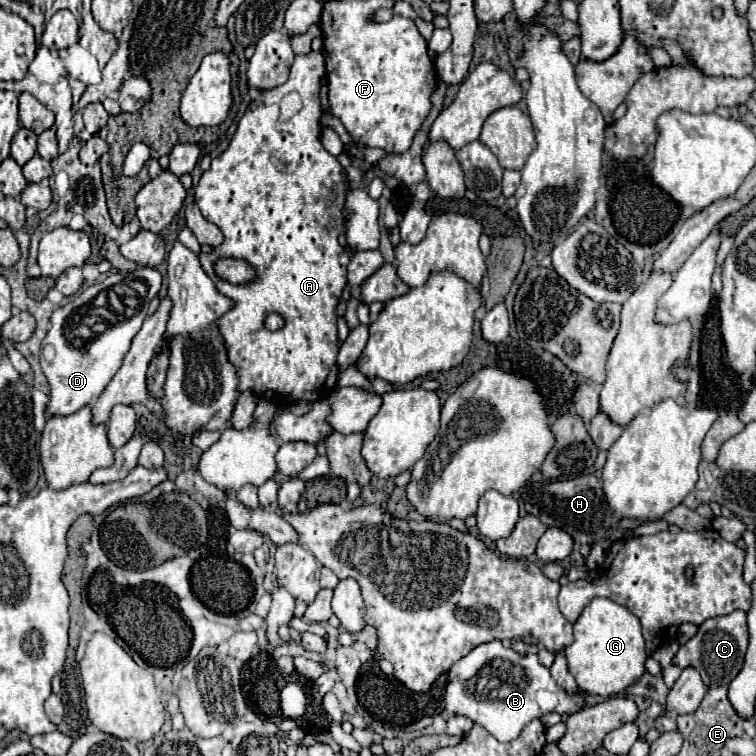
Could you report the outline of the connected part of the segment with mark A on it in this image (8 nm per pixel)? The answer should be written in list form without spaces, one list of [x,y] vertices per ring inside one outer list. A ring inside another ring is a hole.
[[[321,51],[295,55],[289,79],[275,89],[263,91],[261,97],[249,103],[229,147],[211,161],[211,169],[201,175],[201,181],[195,187],[195,203],[203,217],[215,223],[225,235],[225,241],[215,247],[213,253],[199,255],[199,259],[217,289],[235,301],[235,307],[217,323],[225,339],[229,359],[239,369],[239,391],[251,391],[253,395],[263,393],[263,399],[281,407],[289,407],[295,401],[315,403],[329,397],[339,375],[335,309],[347,285],[347,255],[351,253],[347,253],[337,239],[345,231],[341,209],[345,203],[347,179],[341,175],[339,161],[321,145],[321,75],[325,75],[325,57]],[[291,91],[301,95],[303,107],[291,119],[279,121],[279,103]],[[223,257],[243,259],[247,263],[267,263],[267,267],[257,267],[257,277],[253,281],[233,285],[217,277],[213,269],[215,261]],[[269,313],[279,313],[285,319],[285,325],[279,331],[263,327]]]

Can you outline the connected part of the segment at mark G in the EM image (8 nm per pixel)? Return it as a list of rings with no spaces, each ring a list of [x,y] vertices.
[[[597,597],[583,609],[573,625],[573,633],[575,641],[565,647],[563,653],[581,691],[599,697],[611,697],[627,691],[643,677],[645,659],[649,653],[641,635],[641,623],[627,607],[621,607],[611,599]]]

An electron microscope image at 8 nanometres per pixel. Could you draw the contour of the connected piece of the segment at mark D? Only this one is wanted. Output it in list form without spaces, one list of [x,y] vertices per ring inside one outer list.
[[[141,267],[139,271],[145,271],[145,277],[149,275],[149,279],[143,279],[143,283],[147,283],[147,295],[143,297],[141,311],[129,319],[123,319],[123,321],[117,321],[115,325],[109,325],[101,335],[93,335],[91,339],[83,339],[83,325],[89,325],[85,321],[85,315],[87,315],[93,299],[101,291],[105,291],[117,283],[123,283],[123,279],[127,279],[127,273],[125,275],[123,273],[109,275],[105,281],[87,287],[85,291],[75,295],[69,303],[65,303],[63,307],[53,311],[51,329],[47,331],[47,335],[41,343],[41,367],[47,375],[49,385],[51,385],[51,401],[49,401],[47,415],[71,415],[71,413],[79,411],[91,399],[101,395],[101,391],[107,387],[107,383],[113,379],[113,375],[121,367],[121,361],[123,361],[125,353],[129,351],[131,339],[137,335],[137,331],[141,329],[141,325],[147,317],[147,305],[153,297],[157,297],[157,293],[161,289],[161,281],[163,281],[161,273],[153,267]]]

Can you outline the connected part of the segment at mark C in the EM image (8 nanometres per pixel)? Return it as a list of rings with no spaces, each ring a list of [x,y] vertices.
[[[731,611],[729,615],[713,617],[701,623],[695,637],[691,637],[687,643],[679,647],[679,651],[673,657],[673,665],[679,665],[681,669],[693,665],[693,669],[699,671],[707,687],[717,687],[721,683],[729,685],[743,667],[747,643],[749,643],[749,631],[747,631],[745,611]]]

